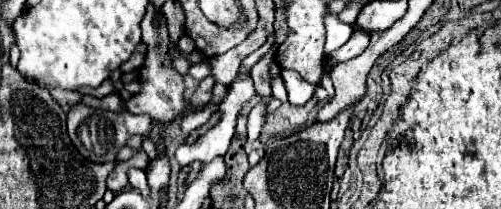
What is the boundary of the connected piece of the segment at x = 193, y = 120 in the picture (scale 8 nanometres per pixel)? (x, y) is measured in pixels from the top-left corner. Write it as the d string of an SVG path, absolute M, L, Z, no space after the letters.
M211 102L198 112L189 112L185 114L185 118L181 120L181 128L183 128L183 132L185 132L185 134L189 134L191 130L199 128L201 124L205 124L211 117L211 114L217 110L217 106L219 106L219 102Z

